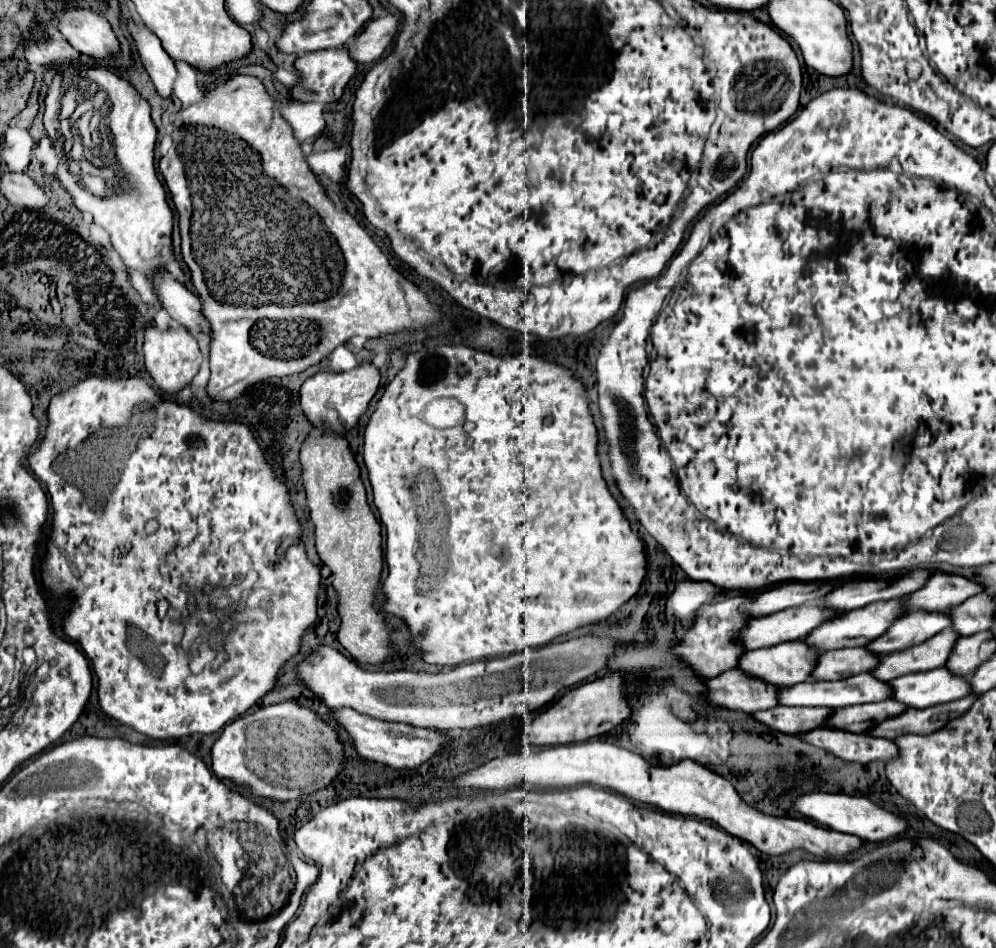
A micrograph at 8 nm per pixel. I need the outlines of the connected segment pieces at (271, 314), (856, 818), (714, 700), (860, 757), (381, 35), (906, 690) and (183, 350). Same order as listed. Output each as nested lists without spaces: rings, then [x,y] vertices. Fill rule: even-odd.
[[[234,74],[226,82],[208,90],[200,102],[180,110],[178,120],[172,128],[172,140],[172,148],[160,158],[158,168],[164,176],[174,210],[178,214],[184,262],[192,272],[192,284],[202,300],[204,316],[212,324],[212,374],[208,382],[210,398],[228,402],[244,394],[244,390],[254,382],[304,372],[306,368],[324,360],[336,346],[346,344],[352,336],[376,338],[398,330],[414,330],[438,322],[438,308],[428,302],[426,294],[418,286],[408,282],[402,274],[398,274],[390,260],[366,234],[366,230],[346,210],[338,210],[334,202],[324,194],[322,186],[306,164],[306,158],[292,134],[290,124],[282,118],[258,78]],[[192,194],[268,194],[268,198],[284,198],[284,202],[288,202],[288,210],[292,210],[292,206],[308,206],[308,210],[316,210],[316,218],[320,218],[320,222],[324,222],[324,230],[328,230],[328,234],[332,234],[332,238],[340,242],[340,254],[344,254],[344,278],[340,278],[340,290],[336,290],[332,298],[324,298],[324,302],[304,302],[304,306],[224,306],[224,302],[216,302],[216,298],[208,294],[208,286],[204,286],[204,270],[200,270],[200,266],[196,266],[196,258],[192,258]]]
[[[810,792],[810,794],[800,796],[794,802],[794,806],[804,816],[818,820],[820,824],[824,824],[832,830],[860,836],[866,842],[884,842],[884,840],[900,836],[908,830],[908,820],[876,806],[868,798],[856,798],[856,796],[846,796],[846,794],[828,794],[828,792]]]
[[[740,668],[706,680],[706,686],[706,698],[712,706],[742,710],[748,714],[774,708],[778,704],[776,694],[782,690],[782,686],[760,682],[760,678],[752,678]]]
[[[818,728],[808,734],[802,734],[800,738],[806,738],[806,742],[814,746],[826,748],[842,760],[860,764],[868,764],[874,760],[892,760],[898,754],[896,742],[888,738],[876,738],[870,734],[848,734],[844,730]]]
[[[388,14],[384,18],[372,20],[356,38],[352,44],[344,44],[350,58],[358,64],[370,64],[374,60],[380,60],[390,42],[396,36],[398,30],[398,18],[394,14]]]
[[[944,668],[900,676],[890,686],[894,690],[892,698],[912,708],[928,708],[972,694],[968,690],[968,678],[952,678]]]
[[[148,326],[144,332],[144,360],[146,360],[146,370],[154,378],[156,386],[160,386],[160,390],[168,396],[168,394],[180,392],[184,386],[190,384],[190,380],[200,370],[202,354],[200,354],[198,342],[188,330],[184,330],[184,326],[168,328],[168,330]]]

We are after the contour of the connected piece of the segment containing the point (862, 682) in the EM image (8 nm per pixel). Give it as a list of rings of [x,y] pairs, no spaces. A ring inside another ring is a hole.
[[[856,674],[852,678],[836,680],[836,682],[800,682],[796,686],[788,686],[780,692],[778,702],[784,706],[826,706],[826,708],[844,708],[866,702],[882,702],[888,700],[888,682],[880,682],[872,678],[872,674]]]

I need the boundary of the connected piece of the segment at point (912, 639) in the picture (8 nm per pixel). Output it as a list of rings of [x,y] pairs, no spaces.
[[[914,610],[900,620],[896,620],[886,634],[870,642],[868,650],[876,654],[890,654],[896,650],[906,650],[908,646],[916,646],[936,636],[938,632],[952,626],[952,618],[944,612],[924,612]]]

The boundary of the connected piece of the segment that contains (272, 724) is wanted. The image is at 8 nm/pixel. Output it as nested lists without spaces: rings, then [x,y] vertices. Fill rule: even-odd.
[[[280,702],[274,706],[266,706],[254,714],[230,722],[212,746],[212,770],[218,778],[230,780],[236,786],[246,786],[256,798],[278,802],[296,800],[300,796],[308,796],[320,788],[330,786],[342,774],[344,762],[346,754],[336,730],[314,710],[310,710],[308,706],[300,706],[298,702]]]

